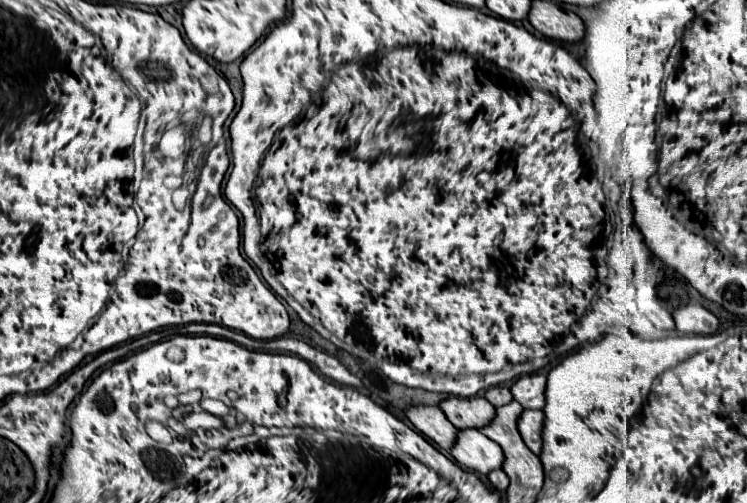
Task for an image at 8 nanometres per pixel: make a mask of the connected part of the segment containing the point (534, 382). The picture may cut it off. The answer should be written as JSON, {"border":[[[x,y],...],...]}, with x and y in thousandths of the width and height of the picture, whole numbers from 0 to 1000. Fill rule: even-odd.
{"border":[[[715,742],[715,746],[699,746],[685,769],[683,769],[688,793],[701,813],[728,813],[731,805],[731,746]]]}

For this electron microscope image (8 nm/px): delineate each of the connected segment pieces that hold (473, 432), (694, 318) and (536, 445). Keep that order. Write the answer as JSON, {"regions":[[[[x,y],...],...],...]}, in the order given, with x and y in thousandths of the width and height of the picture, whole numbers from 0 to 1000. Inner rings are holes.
{"regions":[[[[624,853],[616,857],[610,885],[605,889],[605,909],[624,932],[637,940],[656,940],[672,928],[672,897],[667,881],[656,877],[643,853]]],[[[918,606],[910,610],[900,622],[902,638],[905,638],[905,654],[916,666],[924,662],[934,662],[934,666],[948,666],[948,662],[959,662],[964,638],[959,634],[959,626],[953,626],[948,614],[942,614],[940,606]]],[[[701,817],[693,833],[693,857],[718,905],[726,901],[726,849],[728,849],[728,821],[726,817]]]]}

